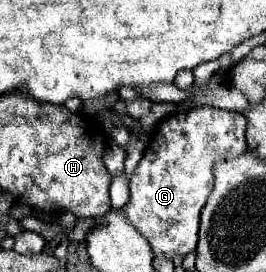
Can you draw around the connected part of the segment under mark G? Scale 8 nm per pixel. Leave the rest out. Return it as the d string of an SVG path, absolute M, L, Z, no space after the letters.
M199 106L163 120L151 136L141 162L129 180L131 198L123 206L131 224L147 238L155 256L185 256L197 246L199 214L211 188L211 166L217 156L241 154L245 144L245 118L241 112L229 112L213 106Z

